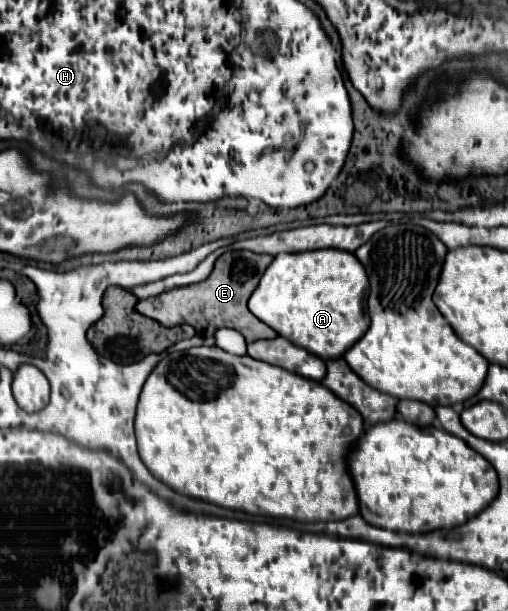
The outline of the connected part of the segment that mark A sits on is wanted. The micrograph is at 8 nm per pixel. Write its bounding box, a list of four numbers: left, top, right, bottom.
[249,249,369,359]

